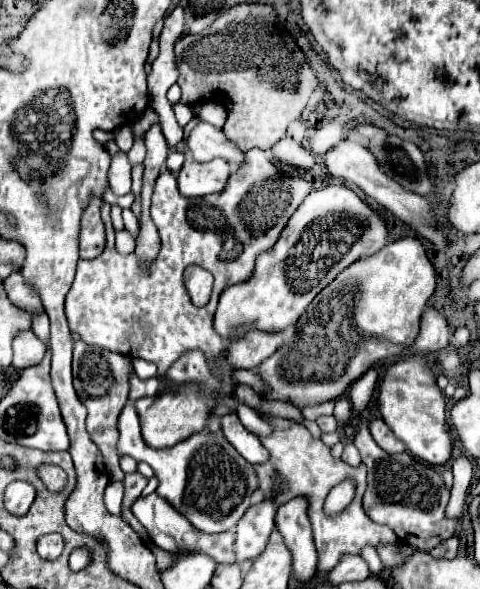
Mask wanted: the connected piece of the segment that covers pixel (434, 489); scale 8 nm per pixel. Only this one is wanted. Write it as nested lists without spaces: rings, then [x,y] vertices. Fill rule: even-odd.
[[[365,422],[359,426],[353,444],[361,452],[363,464],[367,466],[367,490],[363,494],[363,508],[373,522],[389,526],[401,542],[413,544],[423,552],[429,552],[439,542],[455,536],[459,522],[445,518],[449,490],[445,488],[443,478],[435,468],[427,468],[407,452],[389,456],[377,446]]]

